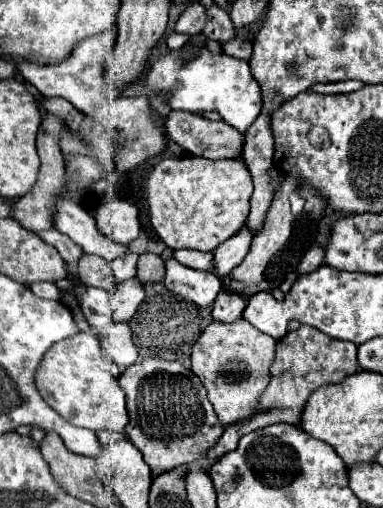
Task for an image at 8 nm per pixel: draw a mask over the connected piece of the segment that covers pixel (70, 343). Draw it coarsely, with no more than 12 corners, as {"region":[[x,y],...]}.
{"region":[[126,322],[47,350],[35,384],[107,446],[129,422],[118,382],[137,360]]}

